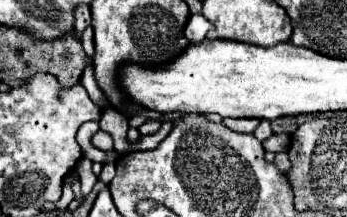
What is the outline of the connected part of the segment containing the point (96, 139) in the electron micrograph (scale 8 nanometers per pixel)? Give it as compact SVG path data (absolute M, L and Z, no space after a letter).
M99 130L99 132L93 136L93 146L99 148L99 150L103 150L103 152L111 152L111 150L113 150L113 140L111 140L111 136L109 136L107 132Z

